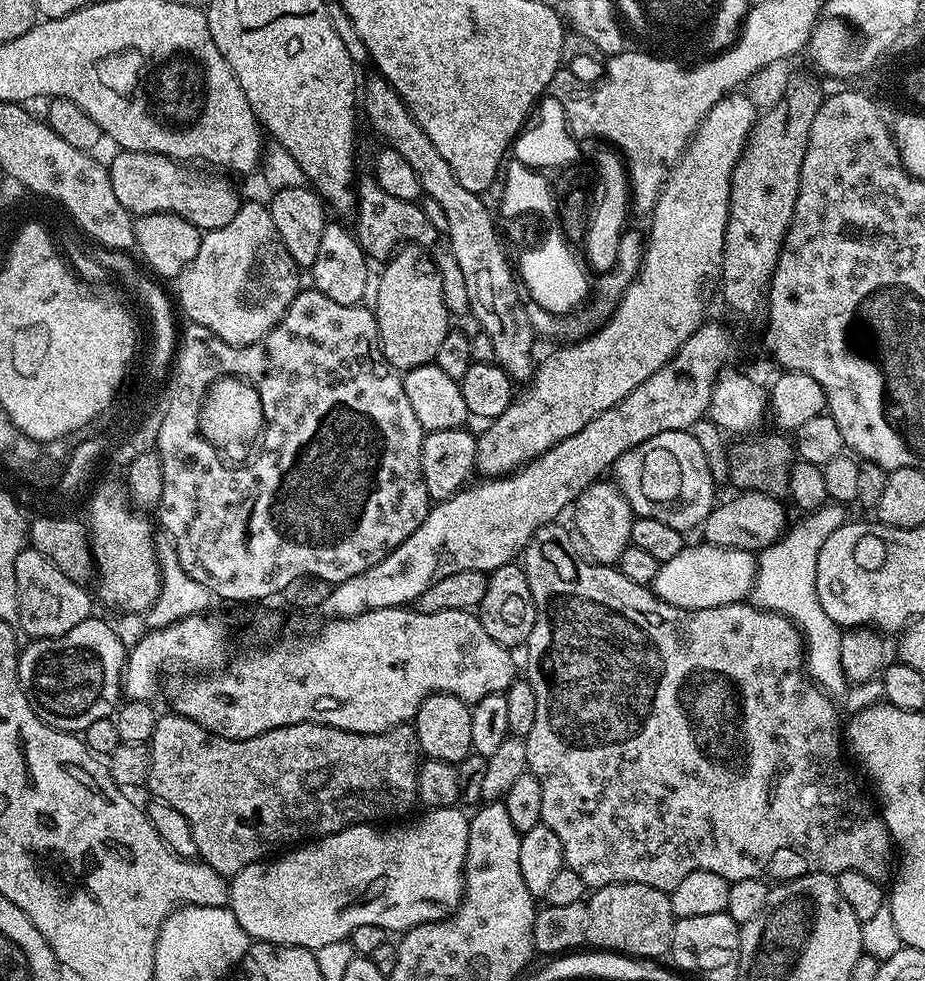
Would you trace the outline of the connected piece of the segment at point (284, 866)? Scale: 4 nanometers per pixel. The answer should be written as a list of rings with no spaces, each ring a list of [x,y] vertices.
[[[456,806],[433,808],[425,811],[423,813],[425,816],[421,820],[416,820],[413,824],[404,824],[401,828],[377,826],[375,823],[352,824],[349,828],[343,828],[329,836],[321,836],[318,840],[301,843],[295,850],[285,851],[275,858],[265,858],[246,866],[237,876],[231,877],[228,885],[227,907],[231,908],[234,918],[238,918],[238,926],[242,926],[242,930],[246,930],[246,934],[253,941],[265,944],[285,944],[286,946],[298,946],[313,950],[322,946],[330,946],[330,942],[348,940],[352,931],[358,926],[382,926],[390,934],[403,934],[419,924],[445,920],[456,911],[457,906],[464,898],[464,863],[466,862],[466,846],[468,845],[469,817],[463,816],[459,810],[461,811]]]

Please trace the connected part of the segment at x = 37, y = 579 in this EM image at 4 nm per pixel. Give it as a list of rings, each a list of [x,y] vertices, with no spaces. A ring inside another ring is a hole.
[[[25,546],[18,554],[14,562],[14,578],[20,611],[18,628],[23,635],[25,632],[25,637],[49,640],[74,630],[78,622],[87,620],[93,615],[93,597],[89,589],[83,584],[66,578],[66,574],[62,574],[62,570],[58,570],[58,566],[54,566],[54,562],[46,558],[46,554],[38,554],[38,550],[34,550],[31,546]]]

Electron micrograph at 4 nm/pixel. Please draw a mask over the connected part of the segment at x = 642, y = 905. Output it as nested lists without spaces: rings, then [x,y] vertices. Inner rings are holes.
[[[638,882],[607,884],[595,889],[586,903],[590,910],[586,941],[593,949],[621,952],[624,956],[637,958],[664,958],[669,955],[677,922],[677,917],[672,915],[669,893]]]

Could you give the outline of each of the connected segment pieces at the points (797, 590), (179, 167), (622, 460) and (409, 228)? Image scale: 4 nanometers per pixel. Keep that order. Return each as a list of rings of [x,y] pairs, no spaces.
[[[829,502],[823,508],[805,515],[791,525],[783,536],[773,544],[760,549],[756,556],[756,580],[752,583],[751,603],[768,612],[777,612],[794,624],[804,638],[804,658],[806,671],[820,689],[834,701],[836,707],[848,714],[866,710],[884,700],[884,681],[877,678],[865,684],[851,684],[843,673],[841,663],[841,643],[843,631],[840,625],[822,610],[818,602],[818,553],[826,543],[826,538],[834,534],[849,519],[849,509],[845,505]]]
[[[120,150],[115,154],[117,156],[113,158],[112,164],[107,165],[110,186],[114,186],[118,202],[122,202],[122,206],[133,217],[169,212],[186,218],[186,222],[199,228],[201,233],[206,233],[214,231],[218,226],[226,226],[226,222],[238,214],[242,197],[236,193],[227,175],[213,174],[211,171],[195,172],[192,169],[195,167],[187,163],[153,152]]]
[[[688,430],[654,434],[654,438],[634,446],[634,450],[618,457],[614,465],[614,473],[616,472],[614,483],[630,502],[636,516],[658,518],[658,522],[666,522],[666,526],[674,526],[674,530],[685,534],[691,533],[691,528],[699,529],[703,525],[718,500],[718,495],[716,496],[718,484],[712,479],[712,471],[708,465],[709,453],[704,452],[699,438],[692,435],[696,434]]]
[[[361,175],[356,184],[356,228],[354,235],[369,261],[387,261],[397,248],[409,243],[421,246],[433,246],[441,243],[442,233],[430,226],[430,218],[426,218],[423,207],[419,203],[402,198],[394,198],[394,194],[386,194],[376,181],[375,175]]]

